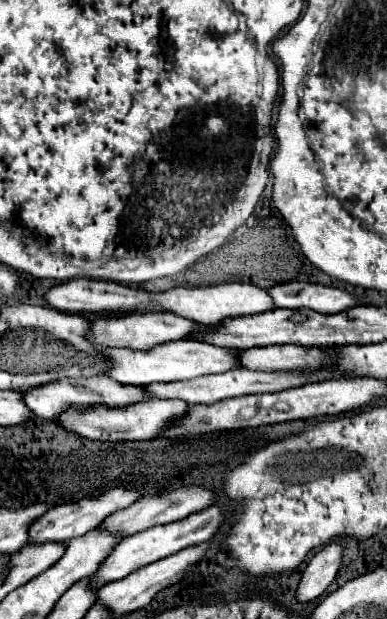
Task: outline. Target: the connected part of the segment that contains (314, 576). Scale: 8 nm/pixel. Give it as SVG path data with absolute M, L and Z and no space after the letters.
M331 543L309 561L295 593L295 599L299 603L317 599L331 585L341 565L341 555L343 555L343 547L339 543Z

